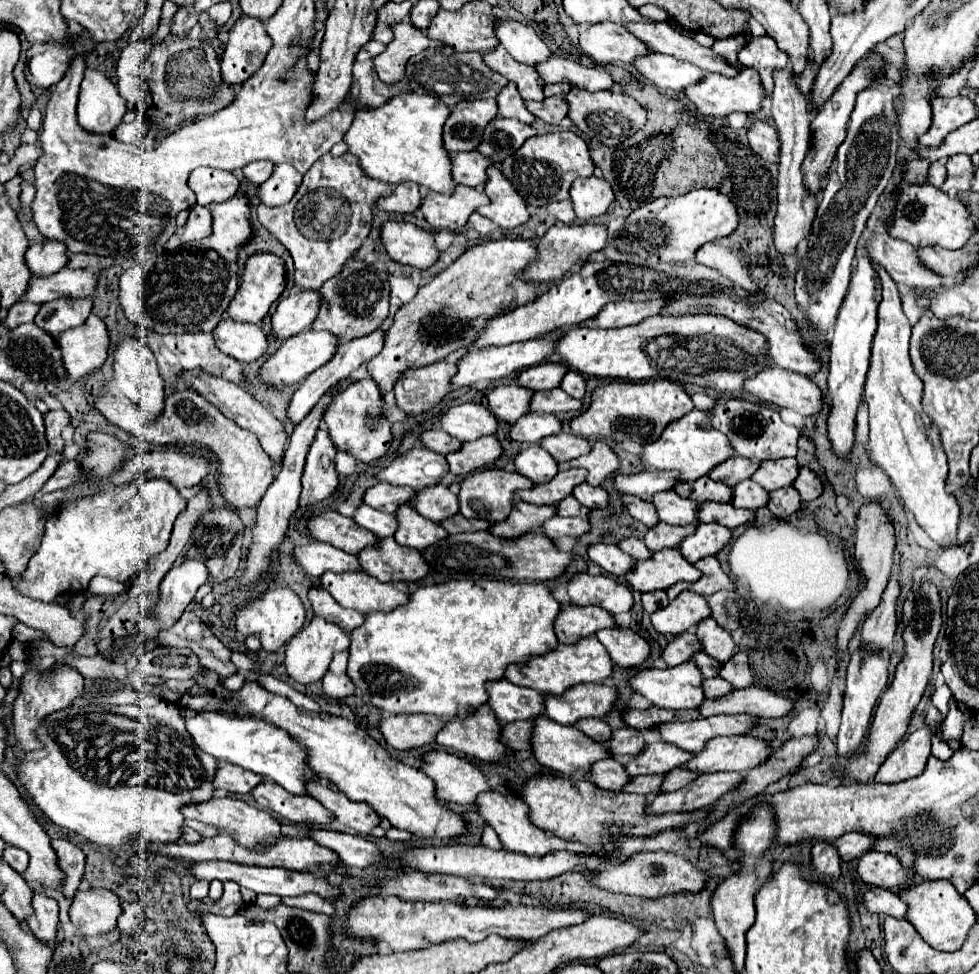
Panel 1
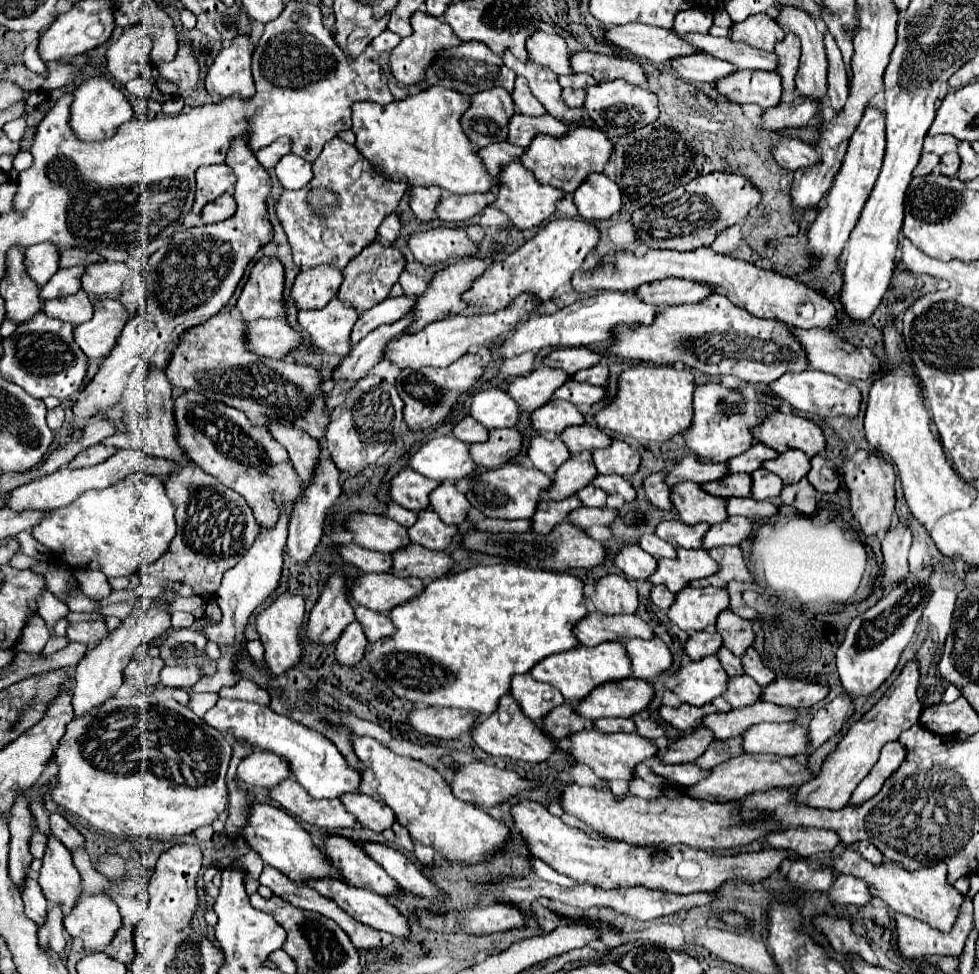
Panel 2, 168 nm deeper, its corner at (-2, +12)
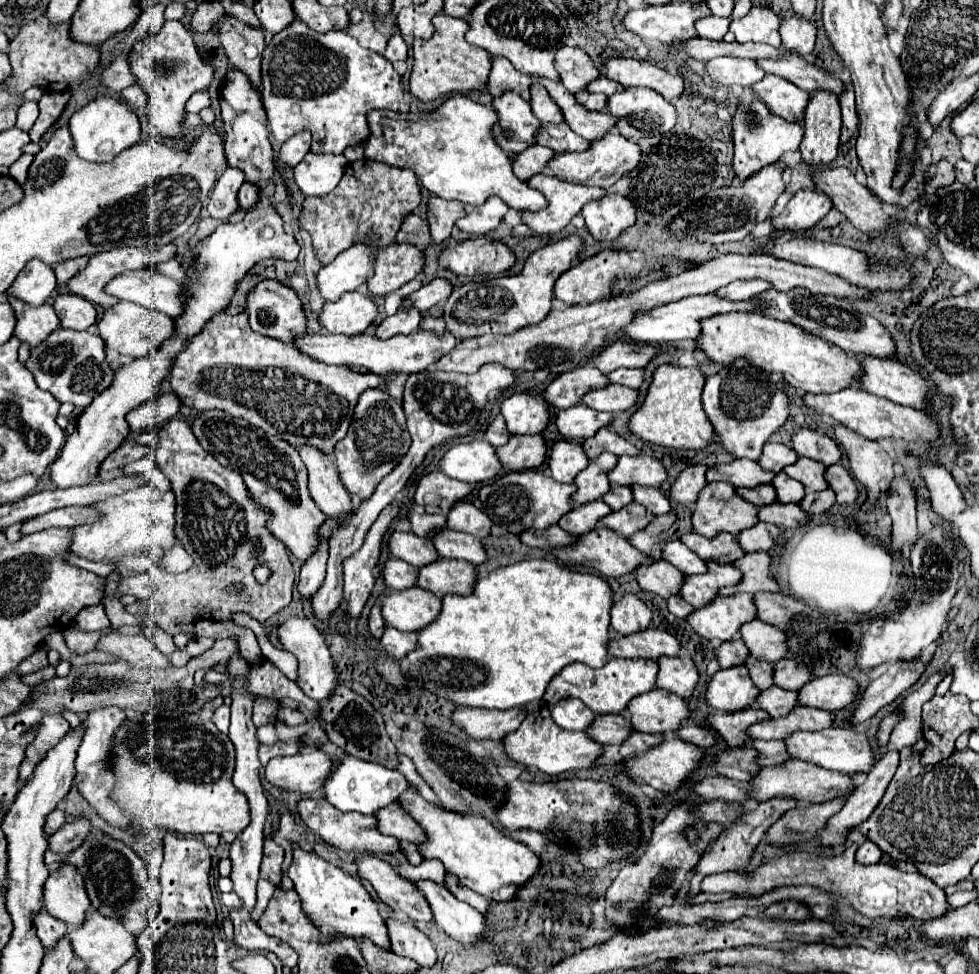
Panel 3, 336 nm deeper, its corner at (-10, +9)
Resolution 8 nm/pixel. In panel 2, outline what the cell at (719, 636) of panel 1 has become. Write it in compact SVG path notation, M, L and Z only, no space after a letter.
M723 610L717 616L715 628L723 638L723 646L727 646L735 656L741 656L741 652L753 644L755 632L751 628L751 622L735 616L731 610Z

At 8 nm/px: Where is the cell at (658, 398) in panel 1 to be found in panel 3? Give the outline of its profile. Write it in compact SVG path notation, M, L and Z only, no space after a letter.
M673 363L657 367L647 391L647 399L629 419L629 429L647 443L671 449L703 449L717 443L717 433L701 405L703 385L705 375L697 367L679 367Z

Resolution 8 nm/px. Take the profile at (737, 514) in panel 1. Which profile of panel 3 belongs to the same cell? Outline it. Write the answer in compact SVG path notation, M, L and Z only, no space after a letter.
M773 503L769 507L759 509L759 521L773 523L781 529L797 529L807 525L809 513L801 511L799 505L783 505L783 503Z

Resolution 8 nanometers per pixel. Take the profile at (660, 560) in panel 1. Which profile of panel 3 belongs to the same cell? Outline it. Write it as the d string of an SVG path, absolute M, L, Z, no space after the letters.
M709 563L709 571L705 575L685 577L679 595L697 609L709 605L719 595L719 589L737 585L739 581L741 581L741 571L737 567Z

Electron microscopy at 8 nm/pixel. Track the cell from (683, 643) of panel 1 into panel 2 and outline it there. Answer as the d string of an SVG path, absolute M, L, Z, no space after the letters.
M707 628L707 630L699 630L693 636L689 636L683 650L691 660L701 660L701 658L705 658L709 654L715 654L721 644L723 644L721 636L715 630Z

